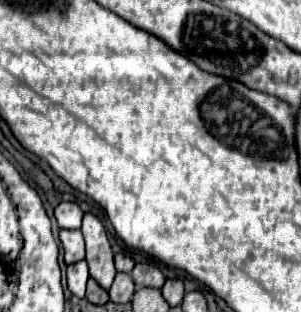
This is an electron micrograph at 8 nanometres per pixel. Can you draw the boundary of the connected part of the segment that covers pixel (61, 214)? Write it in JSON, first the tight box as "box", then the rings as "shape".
{"box":[55,202,83,230],"shape":[[[61,202],[61,204],[55,208],[55,218],[57,218],[59,228],[75,230],[75,228],[81,228],[83,210],[81,210],[75,202]]]}

